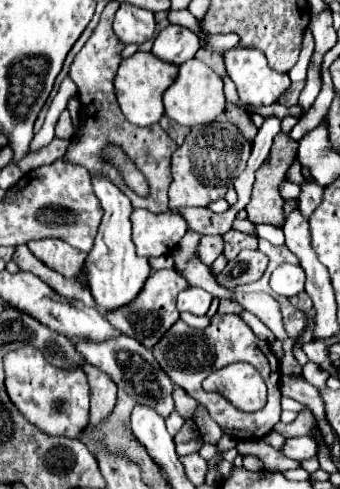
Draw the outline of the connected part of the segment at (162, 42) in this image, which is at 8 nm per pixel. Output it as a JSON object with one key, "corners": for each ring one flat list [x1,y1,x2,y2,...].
{"corners":[[168,25,154,39,152,53,166,63,182,65,184,61,192,59,198,49,200,49,200,41,190,29,178,27,178,25]]}

